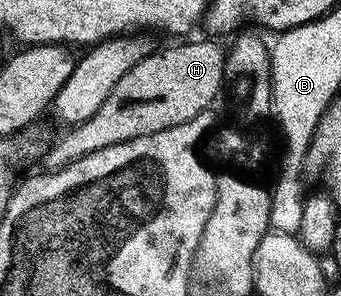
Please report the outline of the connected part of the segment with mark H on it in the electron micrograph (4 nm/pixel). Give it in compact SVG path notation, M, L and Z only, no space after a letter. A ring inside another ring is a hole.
M181 40L178 46L165 46L154 49L153 53L148 54L143 60L139 60L139 64L135 64L135 68L131 68L131 72L127 72L127 76L119 79L119 84L115 84L115 88L111 88L111 96L107 96L107 100L103 100L103 108L99 108L99 112L95 112L95 116L91 116L87 121L80 122L78 126L68 129L65 133L65 162L74 162L91 152L99 152L99 148L107 148L111 144L123 144L127 140L135 140L139 136L147 136L151 132L163 132L163 128L175 128L175 124L183 124L187 120L191 120L195 116L206 113L210 109L209 105L217 98L217 93L221 90L221 77L226 77L225 68L226 47L220 46L217 42L185 42L189 40Z

